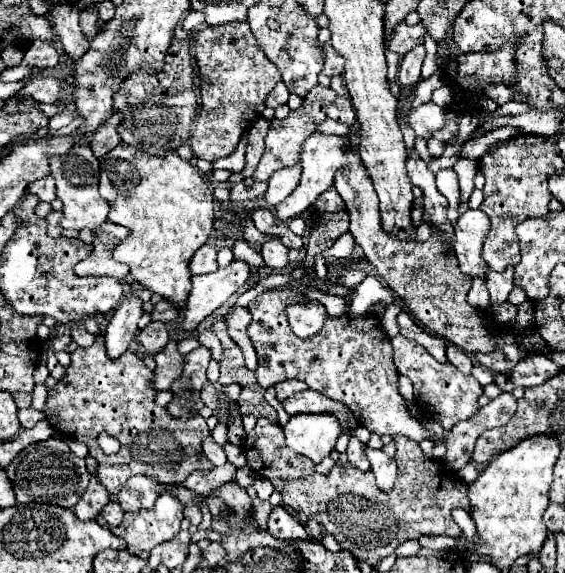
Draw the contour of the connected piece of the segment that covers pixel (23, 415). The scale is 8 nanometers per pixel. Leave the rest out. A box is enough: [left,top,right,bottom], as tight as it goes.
[18,408,44,428]

